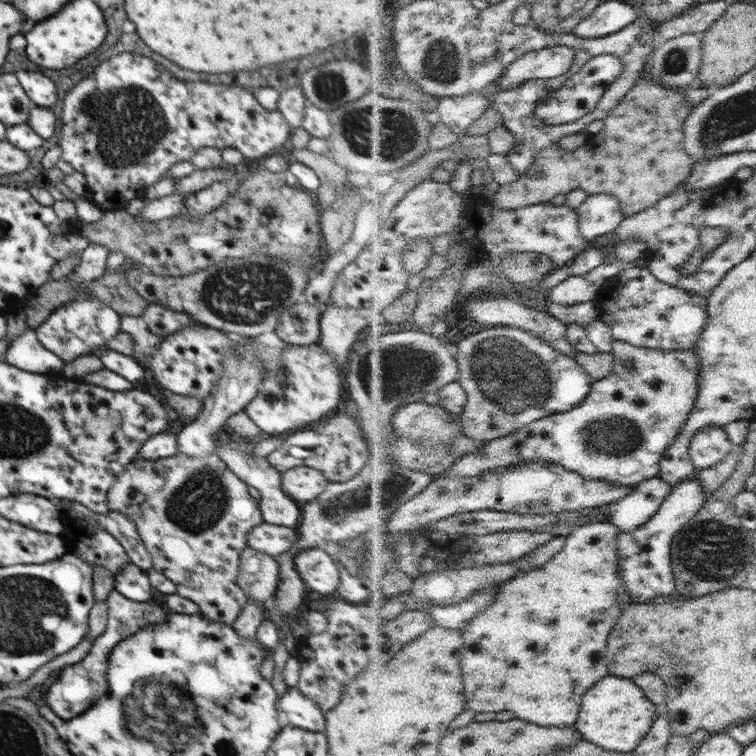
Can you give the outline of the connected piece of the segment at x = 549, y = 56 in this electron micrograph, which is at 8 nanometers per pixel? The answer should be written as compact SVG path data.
M568 45L529 52L508 66L506 74L502 77L502 92L523 86L528 80L562 76L570 72L574 62L576 62L576 49Z

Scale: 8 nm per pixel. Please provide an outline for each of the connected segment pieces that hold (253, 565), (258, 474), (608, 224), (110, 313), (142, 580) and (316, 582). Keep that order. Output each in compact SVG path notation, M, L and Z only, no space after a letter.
M246 546L241 552L238 586L251 602L268 605L278 588L280 568L274 557Z
M230 434L216 438L215 453L221 458L222 462L226 463L226 466L229 466L230 470L240 480L243 480L248 486L253 486L258 489L260 492L259 506L264 523L286 526L288 528L299 524L298 518L301 516L301 505L291 500L281 490L281 472L268 463L267 457L256 456L252 449L248 452L246 446L233 440Z
M608 193L590 195L588 200L578 208L581 214L581 229L588 242L604 234L617 232L624 219L622 200Z
M90 296L58 307L34 331L44 347L60 357L65 364L69 364L80 356L89 355L96 347L102 347L106 341L114 339L120 333L120 319L121 315L106 306L98 296Z
M132 562L124 564L124 568L113 576L113 580L114 588L130 600L146 602L152 597L148 574Z
M305 549L294 558L294 565L308 591L316 590L320 594L330 594L338 588L339 566L324 550Z

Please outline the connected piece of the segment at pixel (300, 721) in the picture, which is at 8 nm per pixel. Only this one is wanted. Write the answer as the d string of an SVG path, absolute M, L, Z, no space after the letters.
M288 687L278 700L278 708L285 712L288 723L296 728L310 732L324 732L325 716L323 710L297 687Z

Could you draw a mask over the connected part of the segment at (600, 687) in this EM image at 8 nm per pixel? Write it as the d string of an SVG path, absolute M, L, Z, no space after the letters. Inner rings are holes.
M611 673L586 693L581 718L575 726L586 739L604 748L618 752L635 752L654 727L658 717L660 717L658 705L635 679Z

